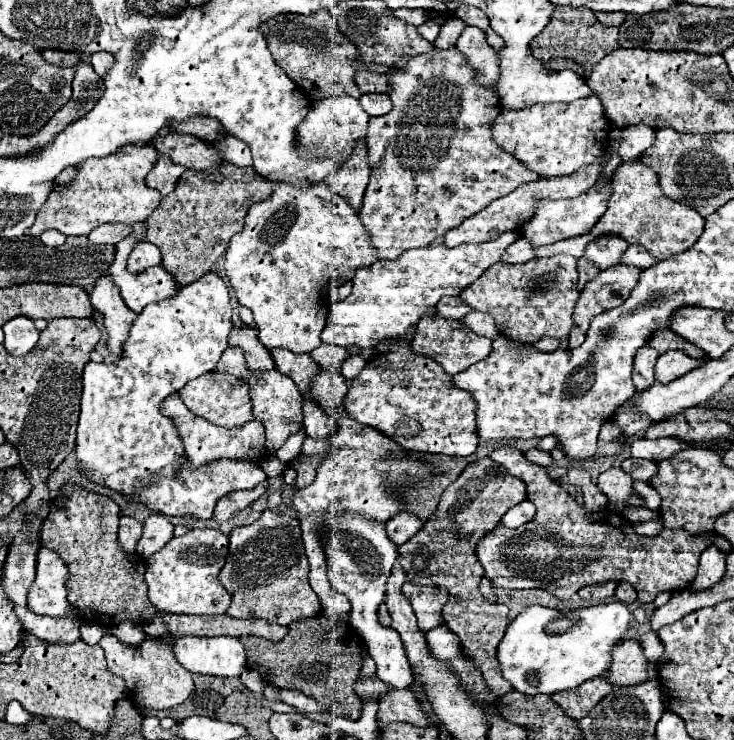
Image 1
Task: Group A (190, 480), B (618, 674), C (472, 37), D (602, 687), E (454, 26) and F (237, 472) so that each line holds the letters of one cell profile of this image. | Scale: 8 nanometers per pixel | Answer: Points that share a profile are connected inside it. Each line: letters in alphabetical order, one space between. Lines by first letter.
A F
B
C
D
E

